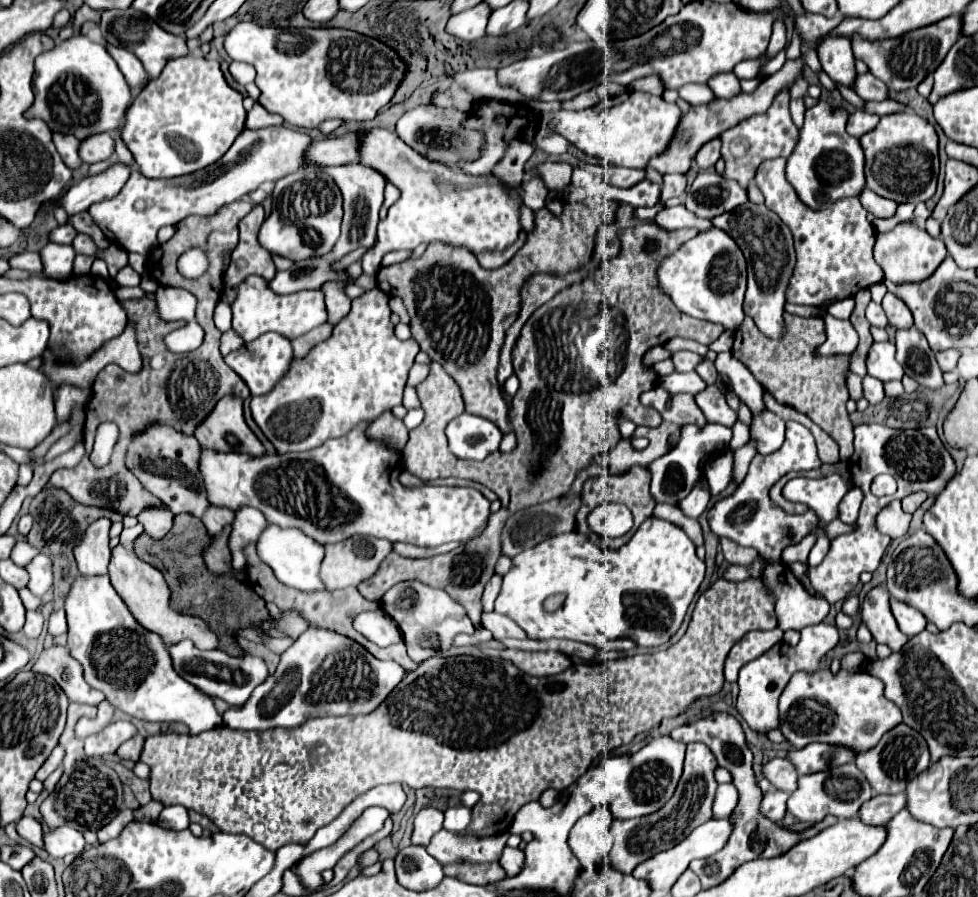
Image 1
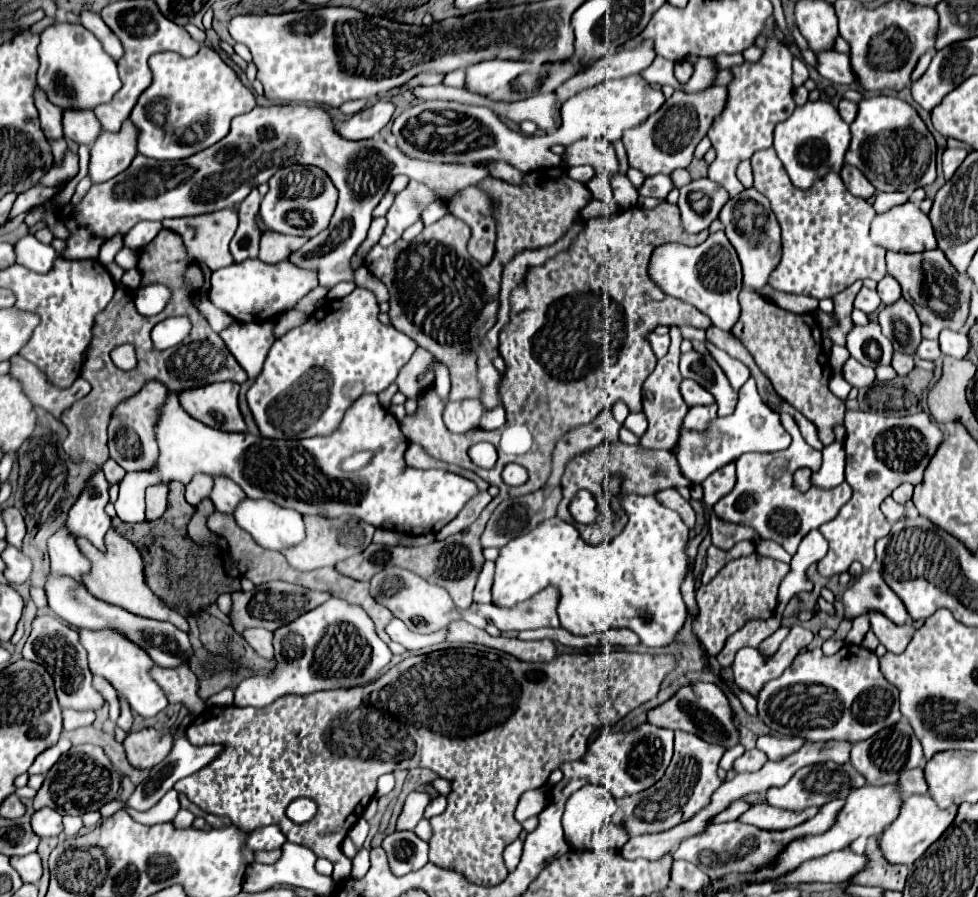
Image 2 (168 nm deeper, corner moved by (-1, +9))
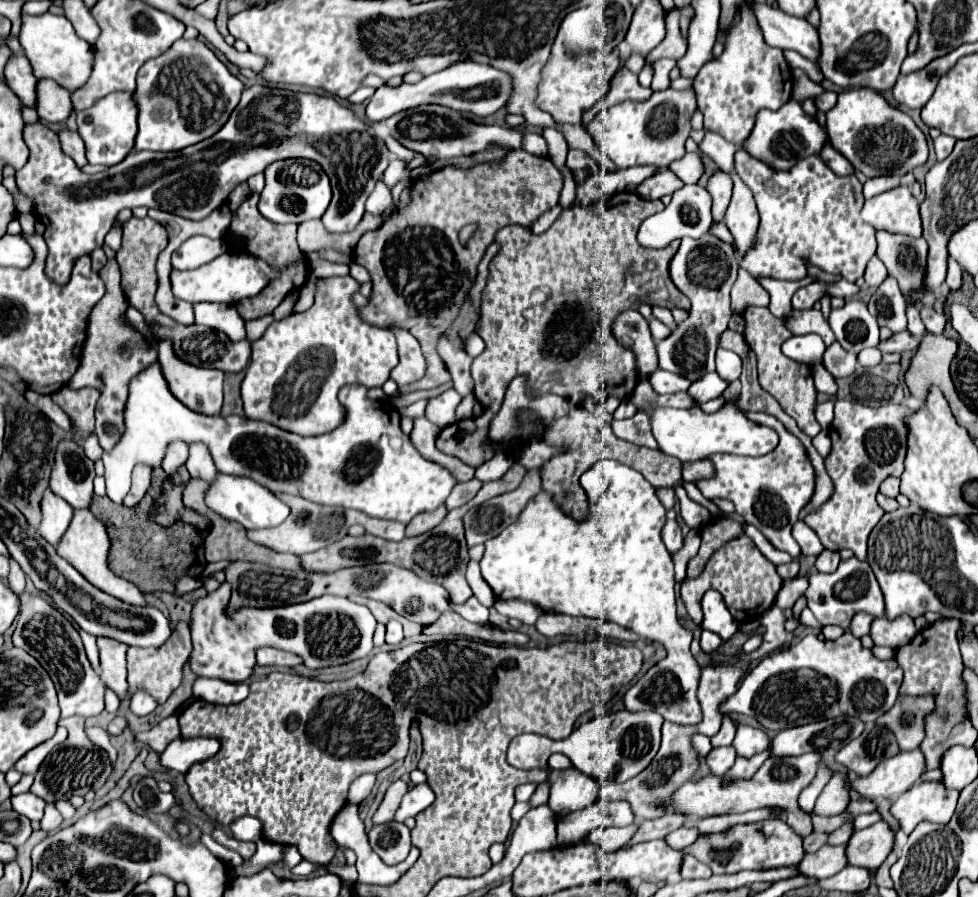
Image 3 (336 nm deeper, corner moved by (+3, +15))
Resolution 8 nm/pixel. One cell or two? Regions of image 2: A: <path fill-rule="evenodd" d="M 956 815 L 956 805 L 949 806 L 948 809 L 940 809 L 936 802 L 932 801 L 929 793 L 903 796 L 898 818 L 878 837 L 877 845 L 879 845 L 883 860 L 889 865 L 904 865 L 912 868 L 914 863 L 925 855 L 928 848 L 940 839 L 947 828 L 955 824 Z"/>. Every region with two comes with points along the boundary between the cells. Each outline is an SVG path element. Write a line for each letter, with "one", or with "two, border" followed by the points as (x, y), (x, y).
A: one

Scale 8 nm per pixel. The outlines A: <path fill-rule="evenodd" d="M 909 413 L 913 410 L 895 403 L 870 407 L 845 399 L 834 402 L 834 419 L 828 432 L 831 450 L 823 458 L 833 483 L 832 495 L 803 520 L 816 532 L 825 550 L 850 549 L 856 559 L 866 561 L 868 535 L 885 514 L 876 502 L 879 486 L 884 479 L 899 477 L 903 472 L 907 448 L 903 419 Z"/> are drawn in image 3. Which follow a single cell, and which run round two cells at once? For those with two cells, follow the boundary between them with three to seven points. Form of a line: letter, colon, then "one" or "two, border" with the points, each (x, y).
A: one

